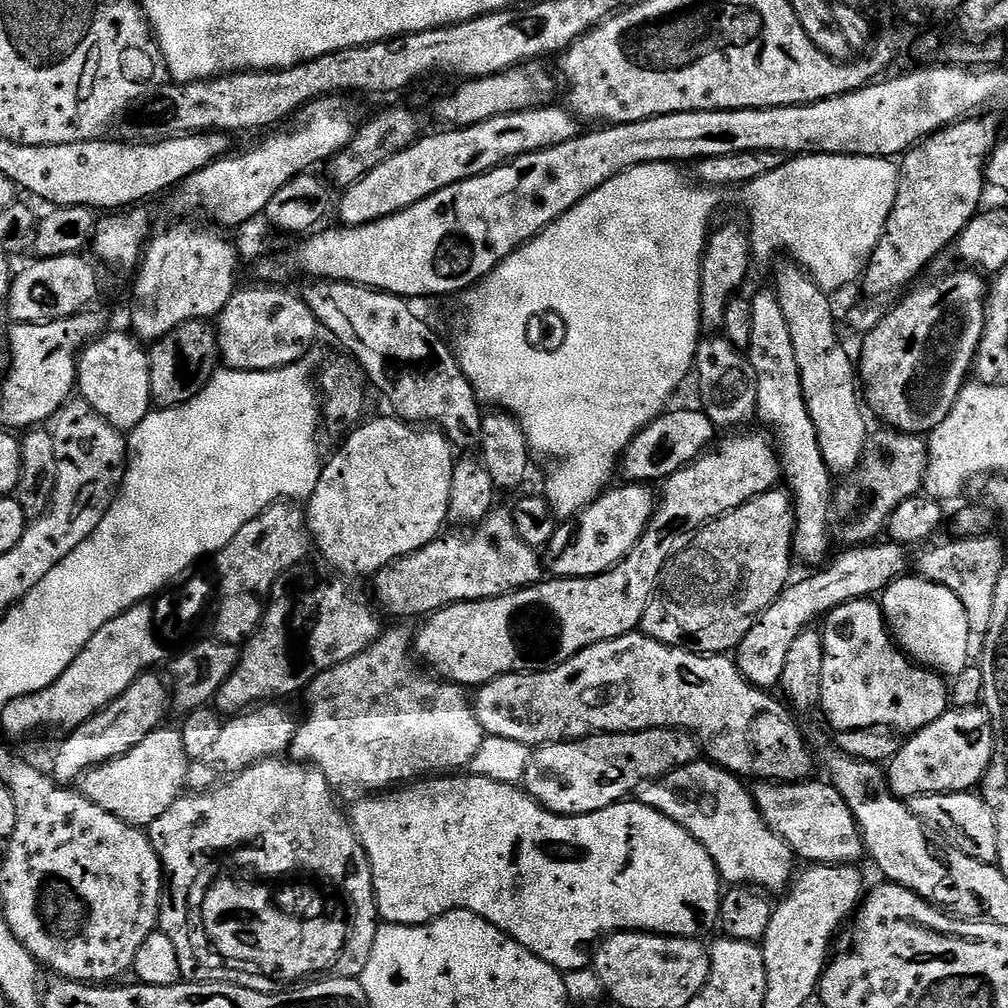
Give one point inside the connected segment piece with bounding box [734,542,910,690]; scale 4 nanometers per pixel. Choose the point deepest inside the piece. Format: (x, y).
(857, 574)

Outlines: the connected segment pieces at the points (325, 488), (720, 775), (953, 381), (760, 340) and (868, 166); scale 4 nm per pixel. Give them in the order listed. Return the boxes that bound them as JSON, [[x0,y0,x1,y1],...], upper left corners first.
[[306,414,456,578],[638,762,798,894],[858,271,989,437],[746,291,834,565],[739,156,900,294]]

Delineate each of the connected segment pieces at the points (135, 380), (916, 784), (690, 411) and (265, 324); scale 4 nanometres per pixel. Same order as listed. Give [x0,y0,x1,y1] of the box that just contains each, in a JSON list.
[[76,331,153,434],[886,707,993,802],[618,406,718,486],[214,287,318,372]]

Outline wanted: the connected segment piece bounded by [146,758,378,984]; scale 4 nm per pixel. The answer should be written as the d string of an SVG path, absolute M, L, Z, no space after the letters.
M265 758L206 792L181 796L162 818L148 825L148 840L164 863L166 877L166 899L160 905L158 928L174 942L180 975L185 981L223 984L226 980L220 960L212 960L212 952L204 944L204 932L191 926L191 904L200 900L200 888L204 888L204 876L200 872L212 868L204 860L204 852L216 852L216 848L244 848L240 852L244 856L240 864L256 864L260 872L308 868L308 872L320 872L320 876L344 884L344 892L356 898L358 918L350 958L342 962L341 976L358 978L362 974L378 927L374 882L364 847L349 817L336 809L332 796L335 796L334 789L318 769L288 758Z

